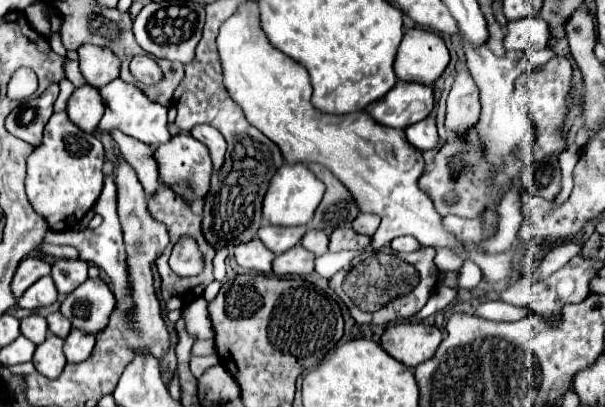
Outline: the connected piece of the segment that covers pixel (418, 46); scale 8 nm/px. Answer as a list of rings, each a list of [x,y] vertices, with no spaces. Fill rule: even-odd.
[[[414,27],[404,33],[398,45],[394,71],[400,81],[432,85],[444,73],[448,61],[444,39],[430,29]]]

